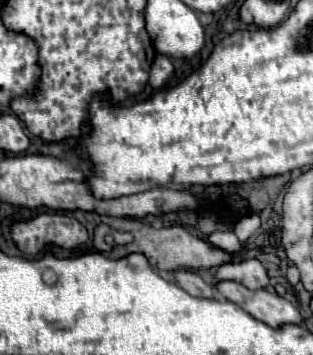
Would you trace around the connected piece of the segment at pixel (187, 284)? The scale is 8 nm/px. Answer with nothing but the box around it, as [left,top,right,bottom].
[175,269,213,297]

